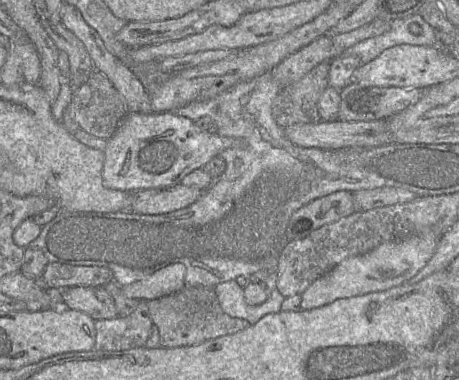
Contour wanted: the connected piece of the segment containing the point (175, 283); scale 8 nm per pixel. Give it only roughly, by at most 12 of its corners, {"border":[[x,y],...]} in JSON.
{"border":[[174,263],[121,288],[150,301],[185,287],[185,265]]}

